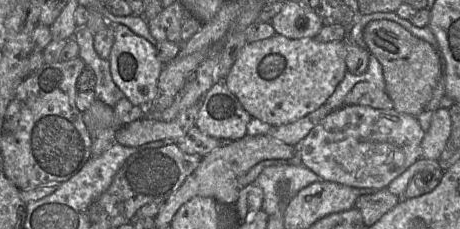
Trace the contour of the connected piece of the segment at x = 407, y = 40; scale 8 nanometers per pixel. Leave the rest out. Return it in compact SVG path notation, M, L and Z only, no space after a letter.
M389 20L372 21L364 28L366 49L382 66L384 91L399 112L418 117L432 99L442 74L442 58L427 41L412 35L399 24Z

